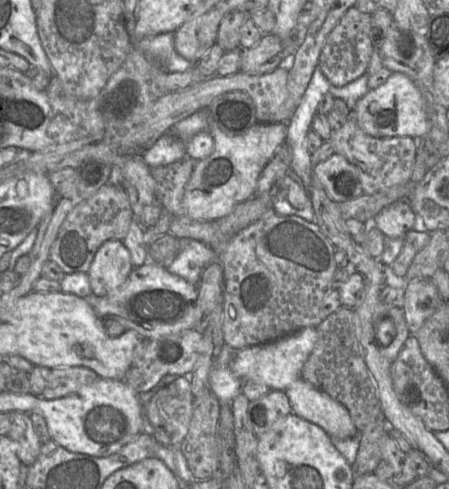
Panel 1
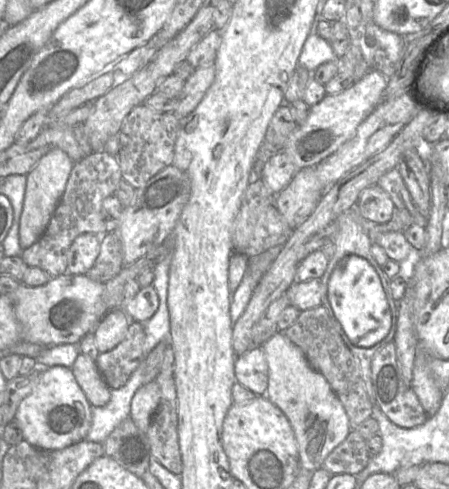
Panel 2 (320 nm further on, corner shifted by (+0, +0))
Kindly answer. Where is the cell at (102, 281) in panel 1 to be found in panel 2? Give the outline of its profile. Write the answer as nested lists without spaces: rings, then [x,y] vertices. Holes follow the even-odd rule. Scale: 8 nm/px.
[[[92,233],[77,236],[67,252],[67,272],[74,275],[85,275],[99,255],[100,241]]]

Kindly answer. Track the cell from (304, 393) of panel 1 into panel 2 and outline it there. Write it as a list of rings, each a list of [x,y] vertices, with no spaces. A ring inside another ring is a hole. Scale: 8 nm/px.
[[[277,332],[261,346],[268,365],[268,387],[266,397],[287,417],[294,431],[298,447],[300,467],[314,472],[321,468],[326,457],[345,440],[351,431],[344,406],[325,377],[308,362],[302,350],[284,332]]]

